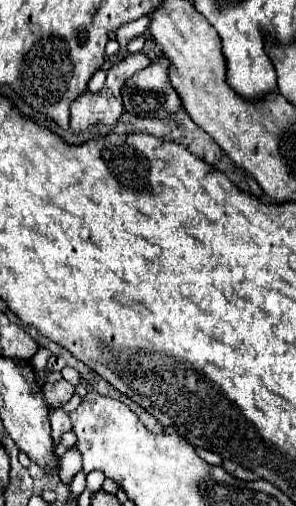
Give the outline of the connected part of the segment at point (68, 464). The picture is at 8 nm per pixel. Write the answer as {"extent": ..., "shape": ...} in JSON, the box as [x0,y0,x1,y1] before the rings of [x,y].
{"extent":[58,451,82,485],"shape":[[[66,451],[66,455],[60,461],[60,473],[58,473],[60,481],[66,483],[66,485],[70,485],[72,479],[74,479],[74,475],[80,469],[82,469],[82,457],[80,457],[80,453],[78,451]]]}

